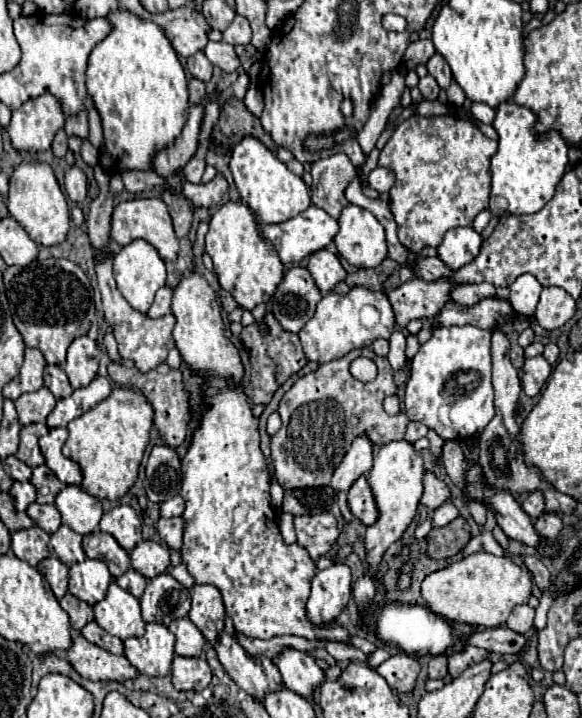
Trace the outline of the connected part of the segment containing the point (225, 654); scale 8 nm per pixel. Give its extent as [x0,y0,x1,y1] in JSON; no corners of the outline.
[214,631,282,699]

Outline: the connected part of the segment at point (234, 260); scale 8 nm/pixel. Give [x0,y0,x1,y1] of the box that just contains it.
[206,201,282,309]

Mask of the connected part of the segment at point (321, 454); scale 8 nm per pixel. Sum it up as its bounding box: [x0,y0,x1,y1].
[272,347,408,489]

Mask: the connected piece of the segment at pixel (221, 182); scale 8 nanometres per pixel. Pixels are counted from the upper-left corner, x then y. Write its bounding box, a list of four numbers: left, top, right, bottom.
[184,173,228,207]

